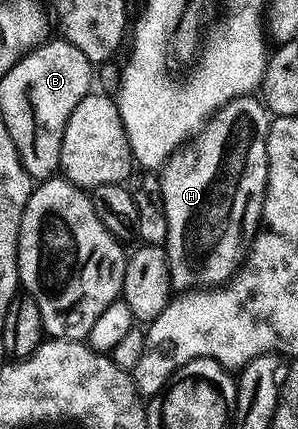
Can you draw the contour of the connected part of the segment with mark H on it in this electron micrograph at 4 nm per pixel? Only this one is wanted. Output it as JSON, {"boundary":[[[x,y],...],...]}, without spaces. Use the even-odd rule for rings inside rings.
{"boundary":[[[248,95],[238,97],[222,106],[211,117],[210,121],[201,129],[190,146],[191,153],[180,151],[172,154],[166,165],[162,166],[159,182],[161,183],[161,195],[165,207],[165,219],[169,223],[167,232],[167,258],[171,268],[171,288],[175,291],[207,291],[212,287],[222,287],[234,278],[241,266],[246,262],[247,250],[256,233],[260,232],[263,219],[263,201],[267,198],[267,136],[271,130],[272,118],[269,110],[258,96]]]}

